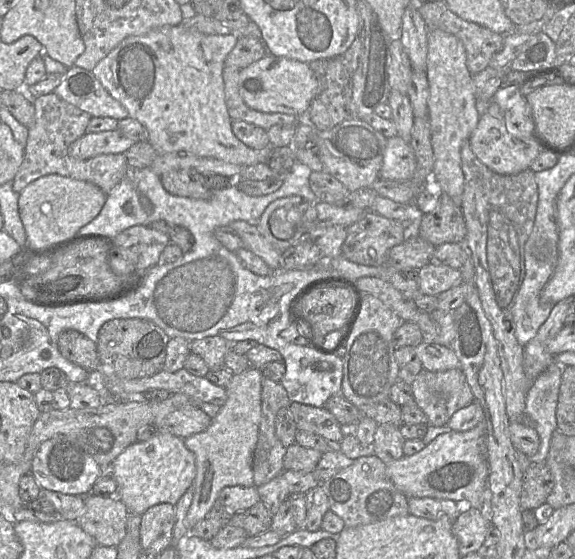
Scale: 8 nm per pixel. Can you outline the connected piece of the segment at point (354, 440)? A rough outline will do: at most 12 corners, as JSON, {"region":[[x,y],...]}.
{"region":[[366,416],[341,425],[340,443],[327,441],[352,460],[374,455],[376,421]]}

